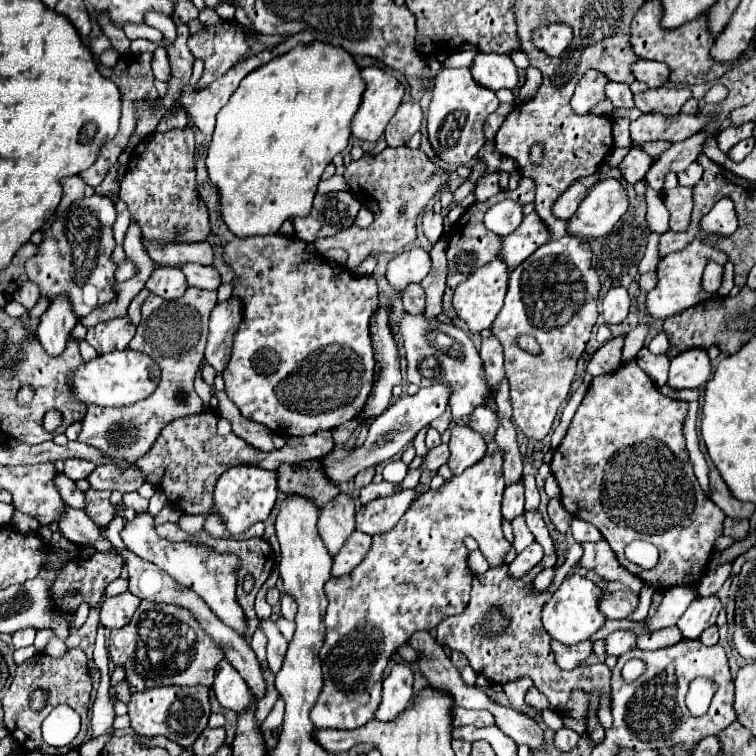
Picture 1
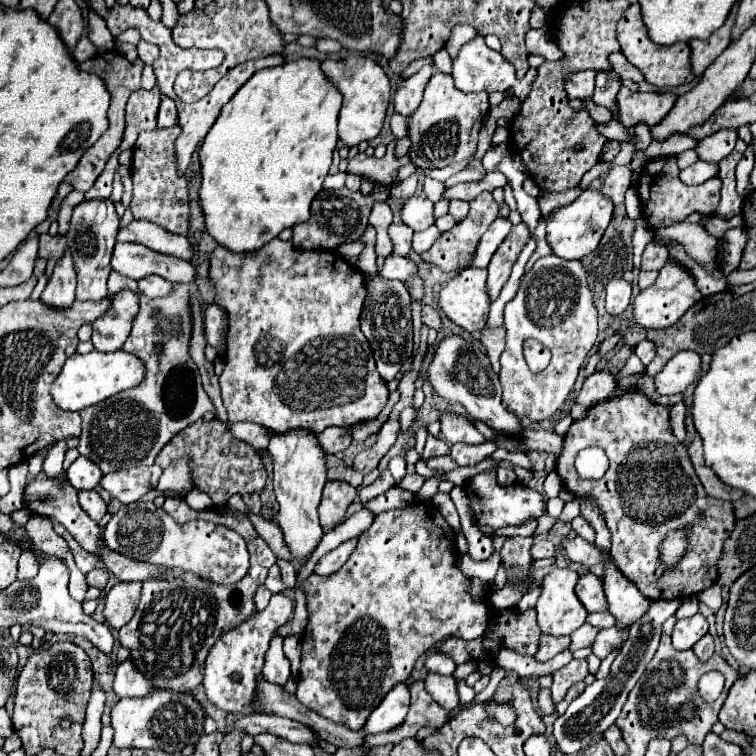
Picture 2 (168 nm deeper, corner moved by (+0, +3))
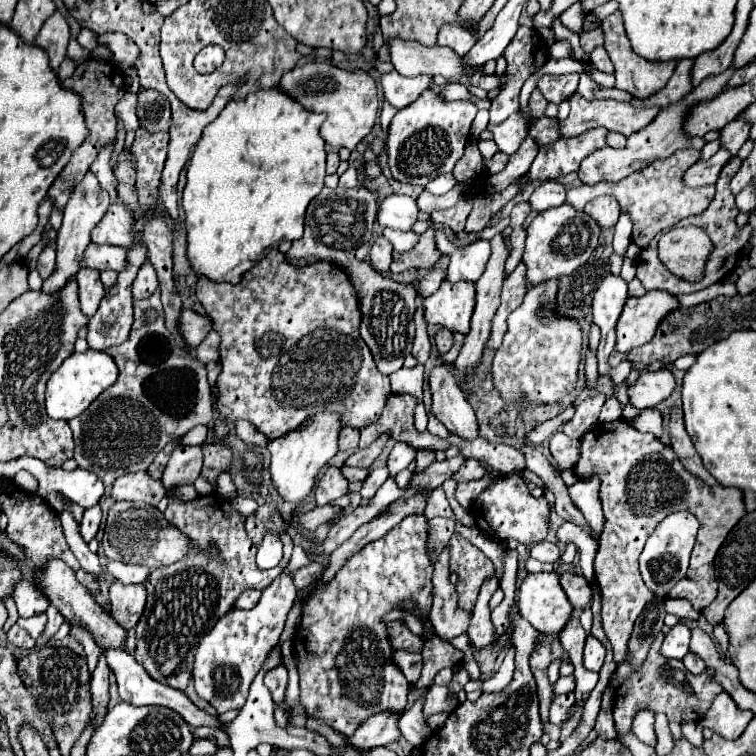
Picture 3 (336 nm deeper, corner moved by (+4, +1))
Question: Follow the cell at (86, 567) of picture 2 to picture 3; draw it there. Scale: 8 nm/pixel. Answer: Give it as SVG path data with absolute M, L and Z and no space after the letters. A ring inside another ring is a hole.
M80 568L75 572L75 575L78 582L84 585L92 595L96 595L99 592L99 582L91 574Z

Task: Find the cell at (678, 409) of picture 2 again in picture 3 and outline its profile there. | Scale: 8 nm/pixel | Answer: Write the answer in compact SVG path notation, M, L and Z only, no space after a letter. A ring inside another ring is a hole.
M651 408L651 410L645 410L641 412L637 418L631 420L631 424L641 430L641 432L651 432L655 434L657 438L663 434L663 416L657 408Z

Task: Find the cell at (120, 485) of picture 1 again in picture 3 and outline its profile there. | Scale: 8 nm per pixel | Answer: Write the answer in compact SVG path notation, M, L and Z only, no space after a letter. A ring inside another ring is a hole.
M131 472L113 482L111 498L119 500L135 500L157 506L159 500L165 496L165 488L161 480L153 480L147 472Z

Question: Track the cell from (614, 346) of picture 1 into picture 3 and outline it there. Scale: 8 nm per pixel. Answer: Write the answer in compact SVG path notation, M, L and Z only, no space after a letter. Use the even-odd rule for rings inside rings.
M575 404L567 406L567 408L563 410L563 414L559 414L557 418L547 420L547 422L539 424L535 430L531 430L531 432L527 434L527 440L529 440L529 442L533 442L533 444L539 444L539 442L547 440L547 438L549 438L553 432L557 432L557 428L559 428L563 422L571 420L571 418L573 418L573 414L575 414Z

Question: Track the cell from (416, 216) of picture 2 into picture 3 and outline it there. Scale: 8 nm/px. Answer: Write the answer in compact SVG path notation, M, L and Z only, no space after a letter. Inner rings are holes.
M391 194L379 204L377 220L381 226L395 228L395 230L411 230L417 222L419 206L411 196L405 194Z

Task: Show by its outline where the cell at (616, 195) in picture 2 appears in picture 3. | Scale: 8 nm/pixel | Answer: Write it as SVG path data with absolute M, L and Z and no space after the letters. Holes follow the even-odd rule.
M609 194L607 196L599 196L599 198L591 200L591 202L587 202L585 212L591 214L603 228L613 226L617 222L619 214L621 214L617 200L613 196L609 196Z

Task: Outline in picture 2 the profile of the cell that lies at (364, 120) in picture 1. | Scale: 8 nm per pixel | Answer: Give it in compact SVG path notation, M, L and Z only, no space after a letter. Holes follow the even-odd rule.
M349 56L343 60L327 58L321 62L321 70L343 96L343 106L339 112L339 130L337 130L339 140L345 146L359 146L361 140L367 140L367 142L373 140L383 128L385 112L391 100L391 86L383 68L371 58Z

